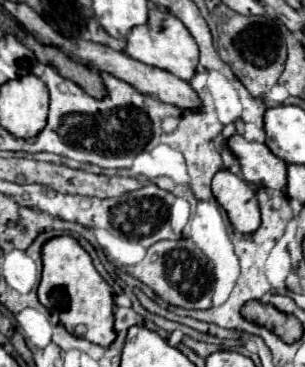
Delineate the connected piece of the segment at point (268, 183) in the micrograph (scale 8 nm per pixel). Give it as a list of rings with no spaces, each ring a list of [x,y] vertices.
[[[234,134],[226,140],[228,150],[238,160],[242,178],[256,186],[282,190],[286,184],[286,162],[274,156],[266,144],[248,142],[244,136]]]

